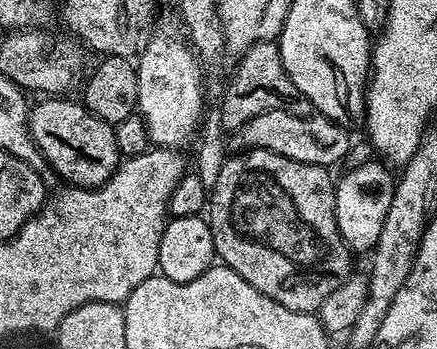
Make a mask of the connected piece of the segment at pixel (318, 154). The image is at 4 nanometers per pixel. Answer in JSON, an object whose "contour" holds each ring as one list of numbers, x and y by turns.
{"contour":[[266,110,253,116,253,120,249,120,242,128,234,131,230,135,229,146,235,152,244,148,268,150,289,160,297,160,301,164,331,168,334,167,334,162,342,163,351,148,353,138,347,133,348,127,339,126,324,114,312,112,301,115,290,114,284,110]]}

